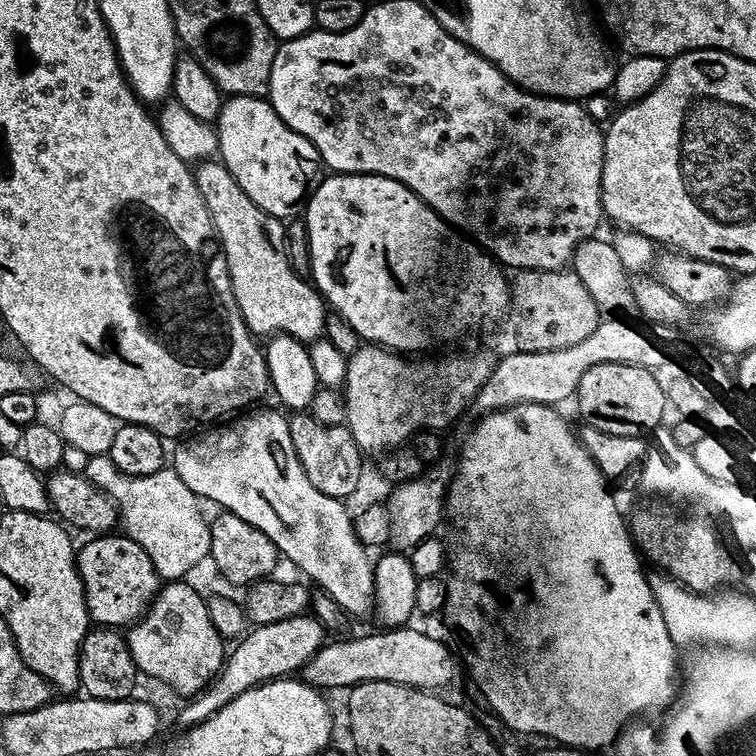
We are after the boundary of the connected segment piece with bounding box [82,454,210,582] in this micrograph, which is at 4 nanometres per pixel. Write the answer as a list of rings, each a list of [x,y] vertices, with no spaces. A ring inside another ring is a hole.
[[[105,454],[89,457],[82,472],[114,502],[123,533],[145,550],[159,579],[179,581],[198,560],[210,554],[208,522],[198,506],[199,499],[178,478],[174,468],[163,466],[150,475],[130,476],[121,472]]]

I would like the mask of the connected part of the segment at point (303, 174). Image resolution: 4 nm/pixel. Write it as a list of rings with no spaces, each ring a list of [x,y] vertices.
[[[229,95],[221,103],[214,127],[220,147],[219,159],[234,182],[242,186],[250,202],[277,218],[292,216],[295,212],[297,215],[298,205],[317,179],[316,167],[319,169],[322,164],[315,146],[302,138],[302,134],[290,130],[290,126],[278,118],[271,103],[259,96]]]

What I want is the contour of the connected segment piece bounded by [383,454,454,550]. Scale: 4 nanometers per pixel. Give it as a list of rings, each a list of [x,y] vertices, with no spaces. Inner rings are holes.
[[[441,455],[433,461],[430,467],[412,480],[397,483],[388,496],[388,504],[383,505],[384,515],[388,518],[387,539],[392,540],[391,547],[396,550],[408,550],[422,540],[433,535],[439,520],[442,520],[442,511],[445,507],[447,488],[454,471],[453,457]]]

